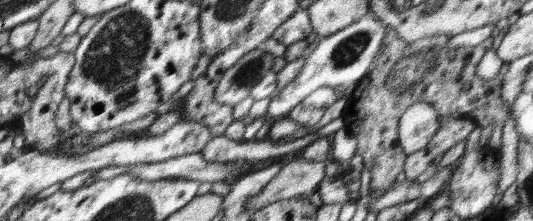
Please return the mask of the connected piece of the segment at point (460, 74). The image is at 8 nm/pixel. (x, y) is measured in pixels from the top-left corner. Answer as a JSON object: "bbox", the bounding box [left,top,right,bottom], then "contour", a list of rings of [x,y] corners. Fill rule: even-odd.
{"bbox":[341,25,509,192],"contour":[[[384,25],[388,32],[384,32],[380,48],[380,54],[376,61],[375,69],[367,71],[367,73],[357,82],[352,94],[347,97],[347,105],[341,113],[344,124],[350,130],[350,134],[358,141],[356,155],[363,161],[363,166],[370,171],[371,182],[370,188],[376,192],[388,190],[396,180],[396,176],[403,170],[403,164],[407,155],[402,151],[398,140],[399,120],[404,111],[412,104],[417,102],[429,102],[438,111],[445,120],[449,119],[468,119],[474,121],[476,126],[480,128],[501,124],[502,126],[508,120],[509,108],[504,102],[501,93],[501,86],[505,71],[509,63],[504,63],[498,75],[490,80],[476,75],[476,66],[484,53],[491,48],[493,36],[487,38],[477,46],[462,46],[450,50],[443,50],[448,37],[444,34],[436,37],[424,37],[415,40],[412,43],[405,42],[396,36],[396,30],[391,26]]]}

